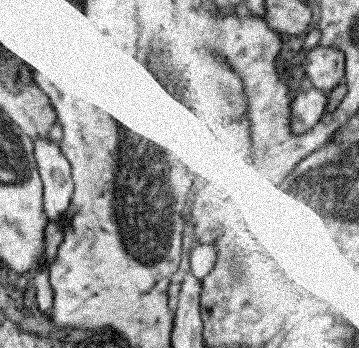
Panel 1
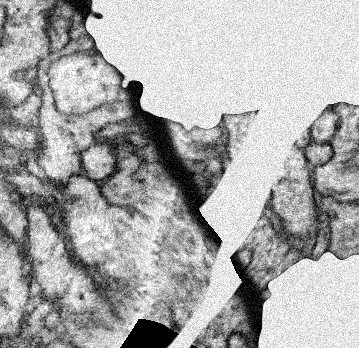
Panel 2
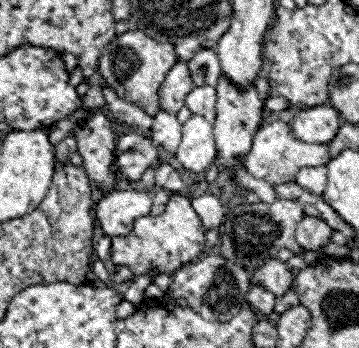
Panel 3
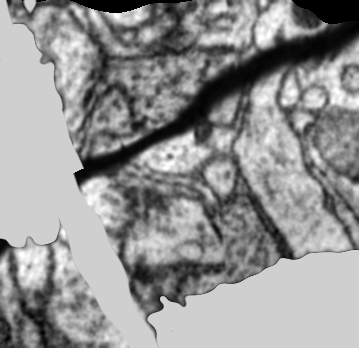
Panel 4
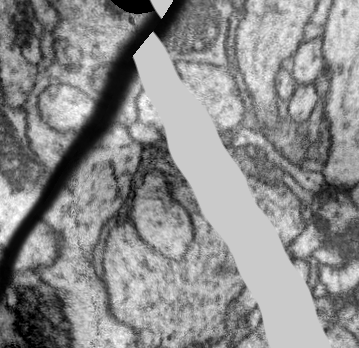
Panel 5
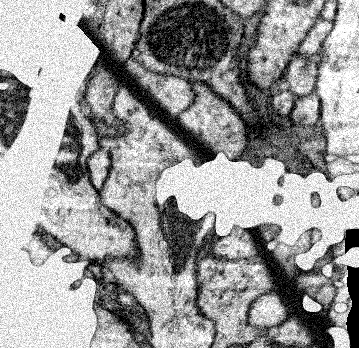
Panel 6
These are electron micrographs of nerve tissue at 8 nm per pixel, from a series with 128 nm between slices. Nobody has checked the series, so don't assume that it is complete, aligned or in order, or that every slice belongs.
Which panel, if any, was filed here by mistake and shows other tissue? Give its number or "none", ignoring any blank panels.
3

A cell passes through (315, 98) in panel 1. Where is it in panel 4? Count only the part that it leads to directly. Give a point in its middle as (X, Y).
(291, 92)

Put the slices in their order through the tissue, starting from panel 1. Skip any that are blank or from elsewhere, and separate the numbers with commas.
1, 6, 5, 2, 4

